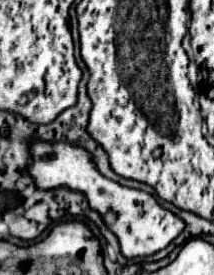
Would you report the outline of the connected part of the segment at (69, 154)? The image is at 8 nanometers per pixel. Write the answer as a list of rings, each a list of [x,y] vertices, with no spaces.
[[[32,140],[32,156],[34,156],[34,164],[26,172],[34,178],[36,186],[42,190],[68,186],[70,190],[78,190],[78,192],[86,194],[90,206],[96,212],[100,212],[106,226],[118,236],[122,254],[126,258],[156,254],[158,250],[166,248],[184,230],[184,222],[180,218],[176,218],[172,212],[168,212],[166,208],[162,208],[152,194],[136,192],[134,188],[122,186],[122,184],[102,176],[96,170],[96,166],[86,150],[72,148],[64,142],[46,144],[40,140]]]

